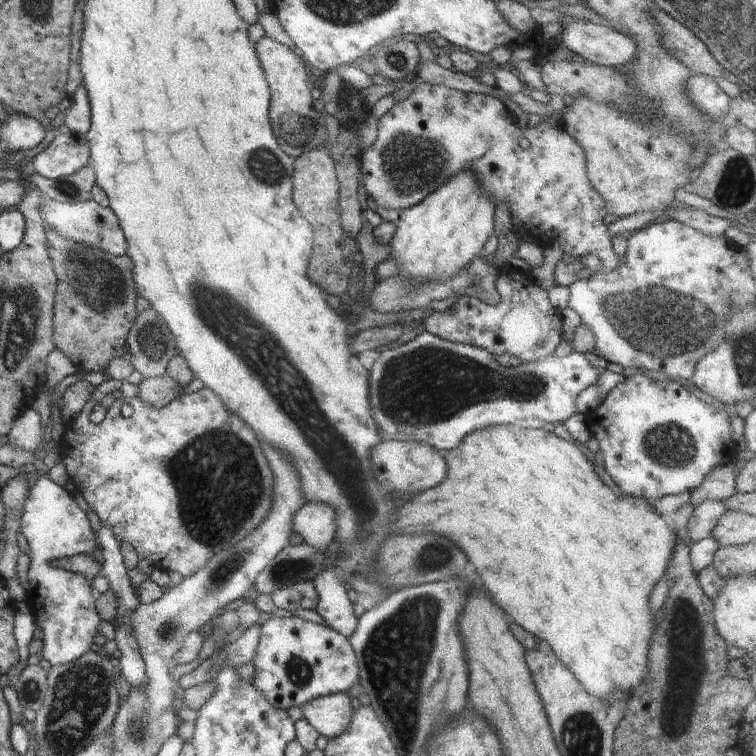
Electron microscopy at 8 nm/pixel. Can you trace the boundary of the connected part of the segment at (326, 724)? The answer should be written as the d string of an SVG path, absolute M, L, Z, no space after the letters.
M346 693L318 696L302 704L303 718L327 739L343 734L350 725L353 708Z

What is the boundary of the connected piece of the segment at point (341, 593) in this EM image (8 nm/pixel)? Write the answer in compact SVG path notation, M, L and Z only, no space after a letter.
M326 564L326 570L312 580L316 590L315 612L320 614L328 627L349 638L356 630L357 617L348 598L347 588L336 577L336 567L337 564Z

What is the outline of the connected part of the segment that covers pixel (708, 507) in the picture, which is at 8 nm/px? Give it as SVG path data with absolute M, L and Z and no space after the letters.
M706 500L695 506L688 520L688 538L691 545L706 536L719 524L720 518L727 512L723 501Z

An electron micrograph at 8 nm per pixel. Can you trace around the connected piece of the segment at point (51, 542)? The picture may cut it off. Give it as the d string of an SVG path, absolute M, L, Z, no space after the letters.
M48 476L41 477L31 487L23 514L23 534L30 547L30 568L23 580L34 597L31 614L42 634L42 655L52 667L64 666L92 649L100 617L94 608L91 582L55 563L76 554L93 554L96 538L86 514L76 506L70 494Z

